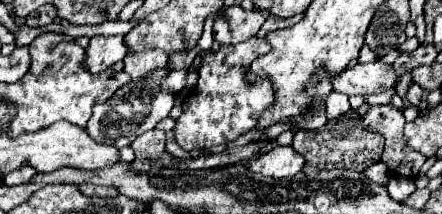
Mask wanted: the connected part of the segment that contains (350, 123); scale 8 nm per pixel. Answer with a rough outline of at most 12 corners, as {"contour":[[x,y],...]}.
{"contour":[[353,109],[319,131],[299,129],[303,171],[363,171],[385,141]]}

